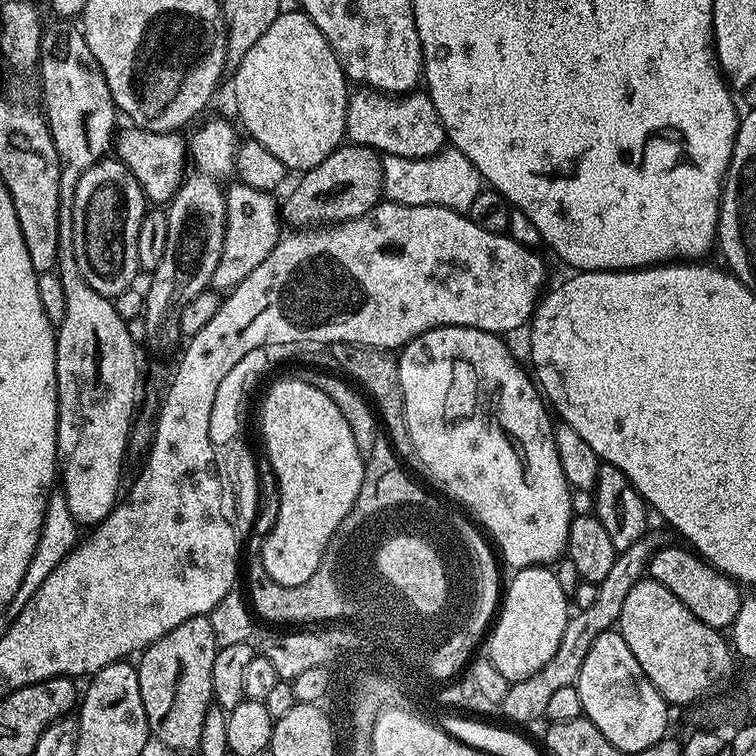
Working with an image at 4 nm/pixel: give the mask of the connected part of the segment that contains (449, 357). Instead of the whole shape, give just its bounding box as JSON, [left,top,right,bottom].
[398,326,574,570]

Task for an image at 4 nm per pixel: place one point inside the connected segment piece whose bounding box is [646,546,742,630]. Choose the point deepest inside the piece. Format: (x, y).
(713, 597)

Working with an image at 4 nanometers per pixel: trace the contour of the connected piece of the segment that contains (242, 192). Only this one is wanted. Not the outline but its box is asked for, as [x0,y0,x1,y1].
[211,183,282,290]

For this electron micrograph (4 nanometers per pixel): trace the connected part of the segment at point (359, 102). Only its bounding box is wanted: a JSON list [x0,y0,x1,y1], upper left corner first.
[344,90,446,160]

